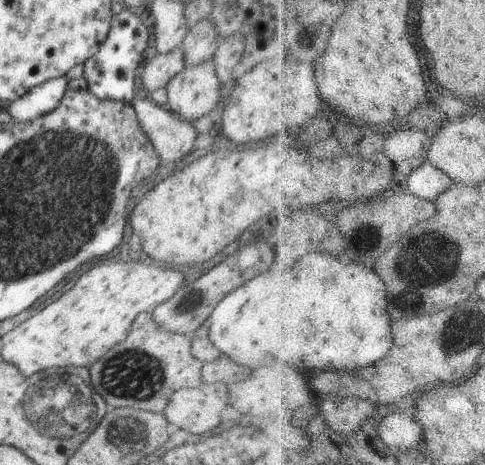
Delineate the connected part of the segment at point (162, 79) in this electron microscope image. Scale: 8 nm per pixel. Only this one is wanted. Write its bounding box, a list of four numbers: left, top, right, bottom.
[138,46,185,95]

